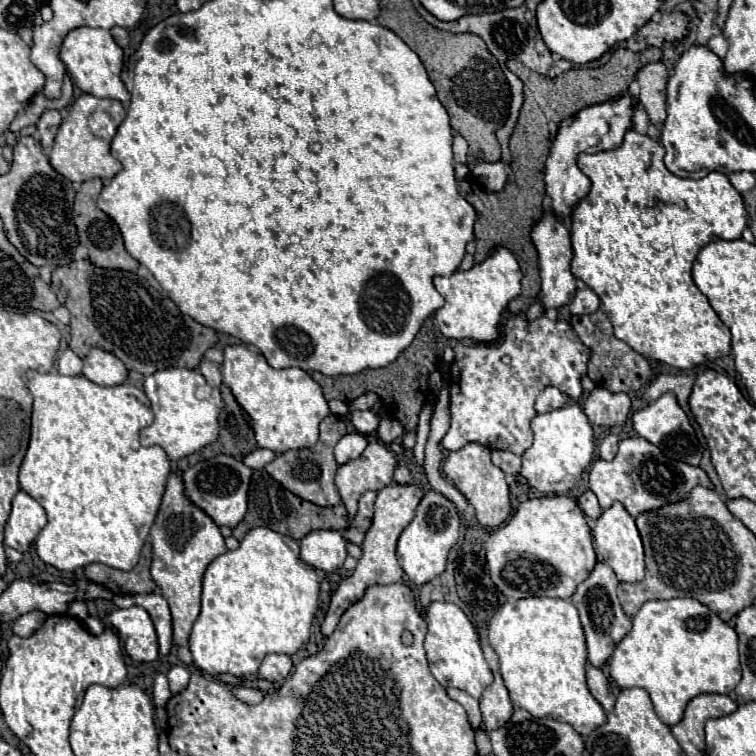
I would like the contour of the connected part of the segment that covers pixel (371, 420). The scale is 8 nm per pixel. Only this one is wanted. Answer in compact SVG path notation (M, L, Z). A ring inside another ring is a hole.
M372 409L354 411L354 413L352 413L352 425L354 425L354 429L356 429L358 433L362 433L362 435L374 433L374 431L378 429L378 421L380 421L380 417L378 417L378 413L374 413Z

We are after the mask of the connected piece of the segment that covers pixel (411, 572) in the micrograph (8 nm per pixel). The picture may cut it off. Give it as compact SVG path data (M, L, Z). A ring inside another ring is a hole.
M430 491L422 497L412 523L400 533L398 563L412 583L424 585L444 573L448 553L458 541L458 537L460 537L460 517L456 507L444 495Z

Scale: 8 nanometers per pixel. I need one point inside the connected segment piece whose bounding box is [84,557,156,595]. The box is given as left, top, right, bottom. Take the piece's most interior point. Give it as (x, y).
(137, 580)

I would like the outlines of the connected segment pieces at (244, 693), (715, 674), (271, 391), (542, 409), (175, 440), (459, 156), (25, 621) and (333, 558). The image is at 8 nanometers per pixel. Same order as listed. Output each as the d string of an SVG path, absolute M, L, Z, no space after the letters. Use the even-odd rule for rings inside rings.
M232 687L232 693L234 693L234 697L238 697L238 699L240 699L240 701L244 701L244 703L250 703L250 705L260 703L260 701L264 699L264 693L262 693L262 691L258 691L258 689Z
M692 597L646 601L632 619L632 631L616 645L610 675L618 687L642 687L650 693L658 717L666 725L682 719L686 703L700 693L728 695L742 679L738 633L706 605Z
M228 345L224 349L224 363L220 367L222 381L232 389L240 407L250 415L258 447L284 453L290 449L314 447L318 441L318 425L330 415L328 401L320 385L302 369L274 369L266 359L246 345Z
M546 387L546 389L538 395L538 399L536 399L536 413L548 413L548 411L552 411L552 409L560 409L560 407L564 407L568 401L570 401L570 399L568 399L562 391L558 391L556 387Z
M162 369L146 377L144 393L152 403L154 423L140 431L140 443L158 445L172 461L200 451L219 435L219 413L223 401L219 388L212 387L196 369Z
M454 133L454 143L452 143L452 147L454 147L454 159L456 159L456 163L466 163L466 153L468 153L468 143L466 143L466 139L464 139L462 135Z
M30 611L30 613L26 613L26 615L20 615L16 621L14 621L14 633L16 635L20 635L20 637L28 637L28 635L32 635L38 627L40 627L40 623L44 621L44 613L42 611Z
M334 529L312 531L300 541L300 557L308 565L326 573L332 573L342 567L346 555L346 541L342 533Z

